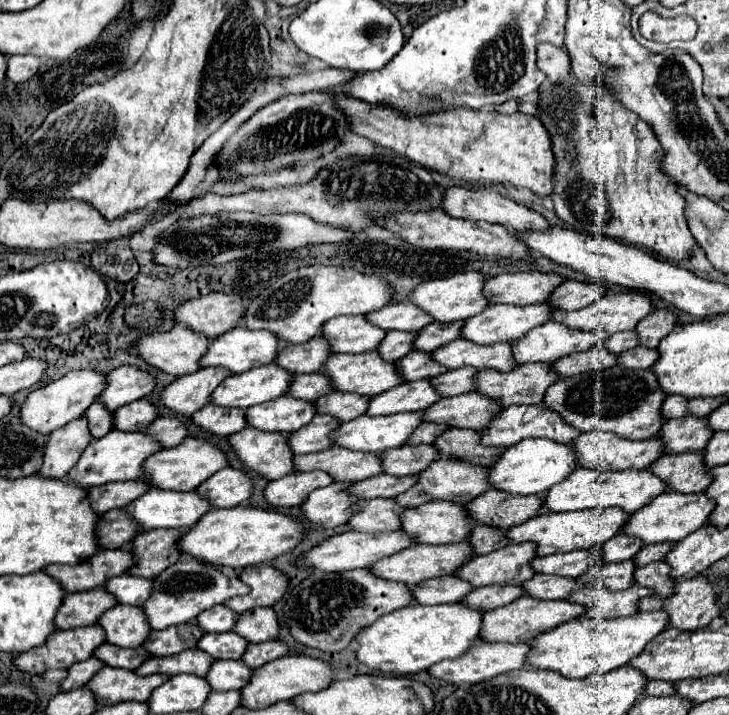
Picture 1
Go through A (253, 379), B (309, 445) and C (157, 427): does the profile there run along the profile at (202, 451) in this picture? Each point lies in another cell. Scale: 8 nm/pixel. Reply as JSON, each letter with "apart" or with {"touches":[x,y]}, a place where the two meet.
{"A":"apart","B":"apart","C":{"touches":[175,445]}}

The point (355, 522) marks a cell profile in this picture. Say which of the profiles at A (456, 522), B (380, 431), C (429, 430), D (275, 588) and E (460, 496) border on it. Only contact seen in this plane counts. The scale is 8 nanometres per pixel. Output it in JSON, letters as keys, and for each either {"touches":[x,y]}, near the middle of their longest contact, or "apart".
{"A":{"touches":[399,520]},"B":"apart","C":"apart","D":"apart","E":{"touches":[398,504]}}

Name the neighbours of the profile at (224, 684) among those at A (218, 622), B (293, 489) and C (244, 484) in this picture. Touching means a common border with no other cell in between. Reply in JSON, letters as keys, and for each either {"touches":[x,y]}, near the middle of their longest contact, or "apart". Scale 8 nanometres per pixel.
{"A":"apart","B":"apart","C":"apart"}

